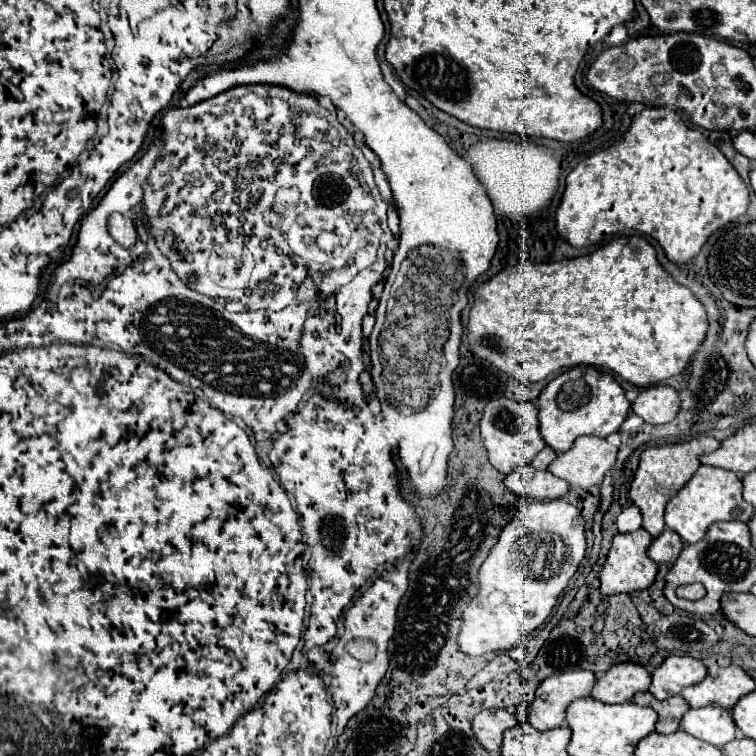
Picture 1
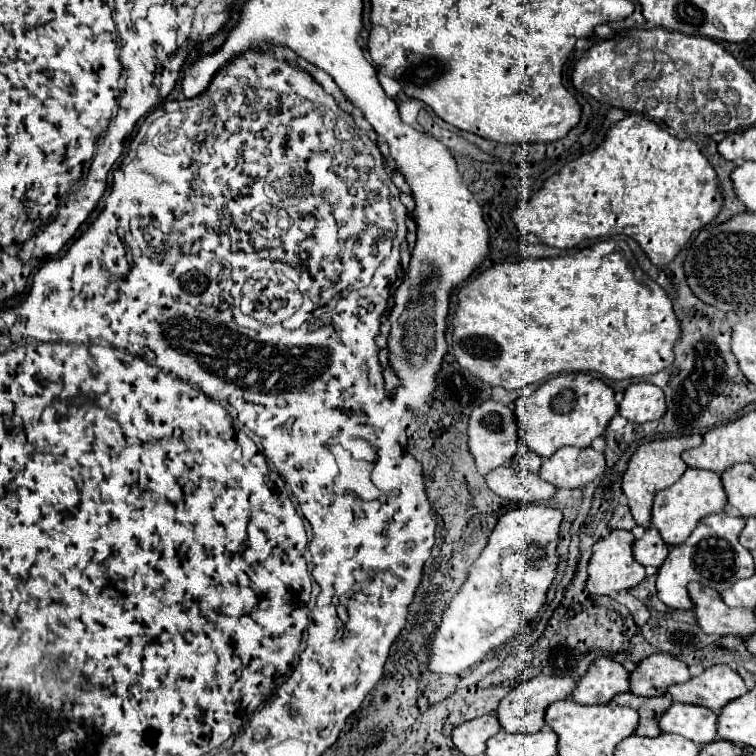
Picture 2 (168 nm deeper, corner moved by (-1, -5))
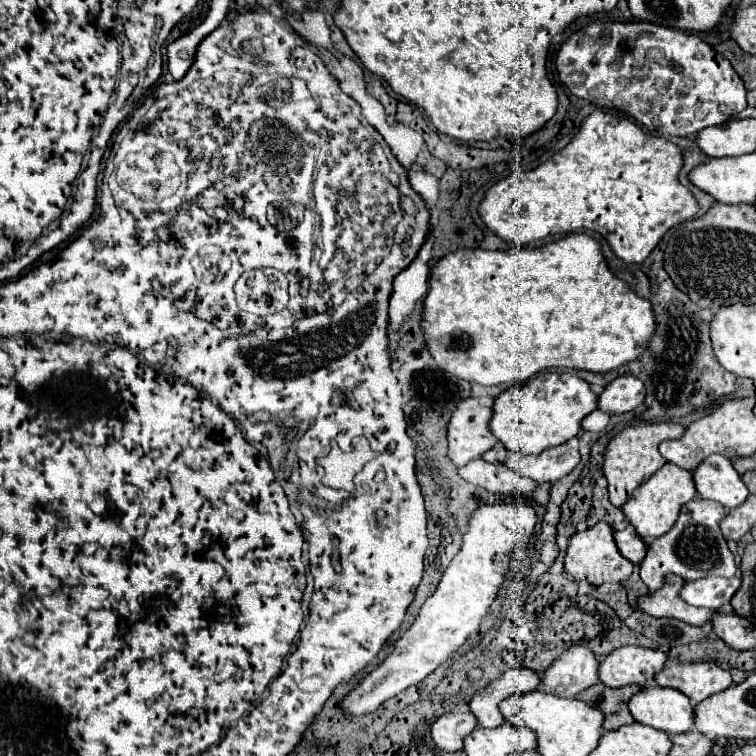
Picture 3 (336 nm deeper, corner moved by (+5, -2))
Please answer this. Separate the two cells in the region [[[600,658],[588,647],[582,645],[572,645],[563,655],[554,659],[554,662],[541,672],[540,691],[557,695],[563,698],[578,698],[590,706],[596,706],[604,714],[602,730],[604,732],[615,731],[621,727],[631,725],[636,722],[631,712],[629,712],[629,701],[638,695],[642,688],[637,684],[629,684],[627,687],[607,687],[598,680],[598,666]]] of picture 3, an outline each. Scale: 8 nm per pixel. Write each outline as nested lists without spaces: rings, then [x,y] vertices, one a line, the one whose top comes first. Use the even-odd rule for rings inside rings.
[[[572,645],[541,672],[540,691],[563,698],[578,698],[585,688],[600,683],[600,658],[588,647]]]
[[[600,682],[597,685],[585,688],[585,691],[579,694],[578,699],[602,710],[605,717],[602,730],[608,732],[636,722],[629,712],[629,701],[641,690],[641,686],[637,684],[613,688]]]

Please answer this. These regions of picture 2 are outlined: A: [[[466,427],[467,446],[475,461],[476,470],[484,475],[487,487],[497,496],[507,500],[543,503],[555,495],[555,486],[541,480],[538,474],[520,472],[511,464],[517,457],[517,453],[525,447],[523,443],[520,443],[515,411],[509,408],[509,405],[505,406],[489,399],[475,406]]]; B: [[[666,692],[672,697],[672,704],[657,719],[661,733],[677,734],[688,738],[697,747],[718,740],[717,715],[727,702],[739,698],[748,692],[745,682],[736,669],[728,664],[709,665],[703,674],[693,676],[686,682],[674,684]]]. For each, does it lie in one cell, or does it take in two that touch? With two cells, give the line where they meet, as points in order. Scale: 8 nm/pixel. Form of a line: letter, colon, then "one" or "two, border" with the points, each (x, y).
A: two, border (510, 464), (498, 465), (484, 475)
B: two, border (672, 702), (695, 703), (717, 713)

